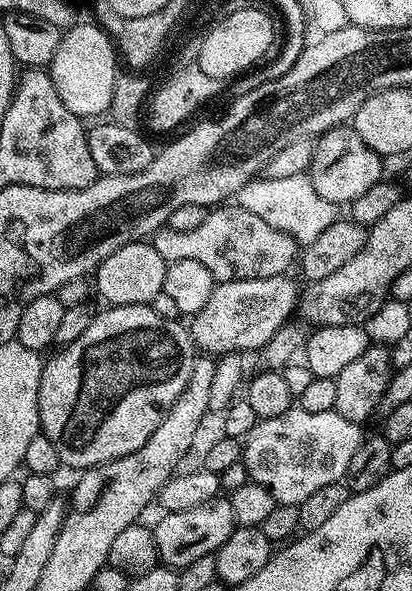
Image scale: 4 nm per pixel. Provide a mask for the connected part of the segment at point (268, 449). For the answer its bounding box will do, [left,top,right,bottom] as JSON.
[242,409,366,505]

